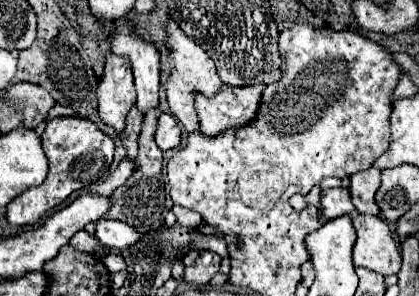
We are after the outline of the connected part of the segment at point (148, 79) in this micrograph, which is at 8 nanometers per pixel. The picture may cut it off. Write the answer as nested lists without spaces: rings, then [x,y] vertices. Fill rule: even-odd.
[[[121,22],[115,32],[113,52],[117,56],[125,56],[131,62],[135,88],[137,88],[137,110],[145,114],[145,110],[159,106],[159,52],[151,42],[143,38],[135,38],[131,34],[129,22]]]

